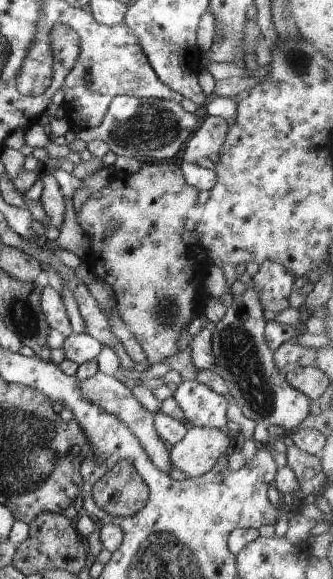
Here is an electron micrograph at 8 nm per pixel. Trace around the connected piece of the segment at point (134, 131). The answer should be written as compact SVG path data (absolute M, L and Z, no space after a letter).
M133 96L113 97L101 124L91 128L80 128L76 138L89 143L100 140L117 156L129 156L142 163L162 162L181 152L189 137L197 130L197 117L188 113L179 102Z

